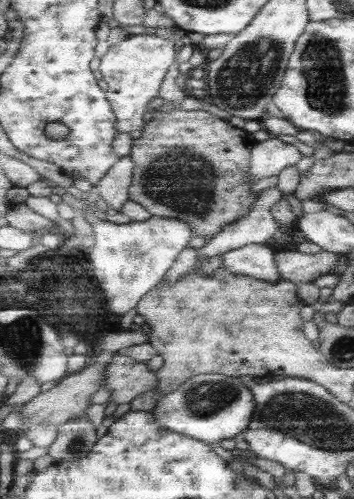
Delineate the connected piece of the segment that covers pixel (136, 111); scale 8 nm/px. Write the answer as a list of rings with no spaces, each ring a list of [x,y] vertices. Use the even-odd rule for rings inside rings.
[[[151,34],[130,35],[114,44],[100,62],[99,74],[107,83],[106,93],[112,105],[119,133],[143,130],[148,115],[147,106],[154,98],[160,98],[161,85],[173,63],[179,47],[173,41]]]

